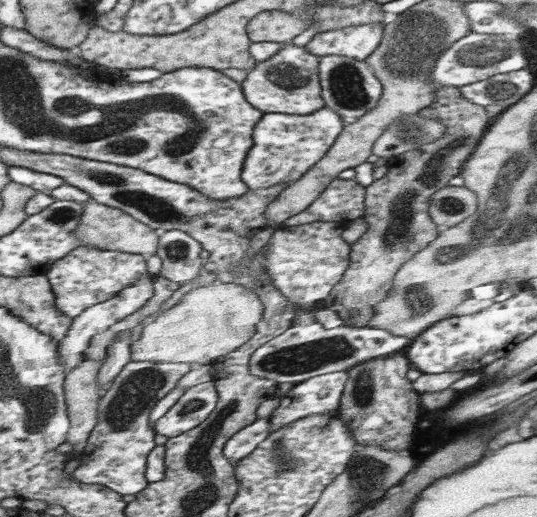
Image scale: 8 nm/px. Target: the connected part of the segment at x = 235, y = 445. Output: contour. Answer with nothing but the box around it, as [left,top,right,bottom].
[223,418,271,464]

